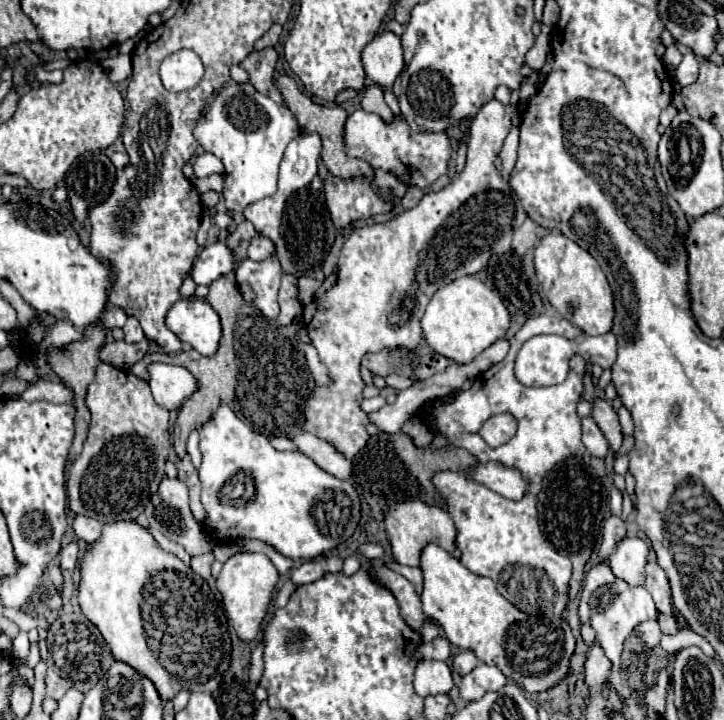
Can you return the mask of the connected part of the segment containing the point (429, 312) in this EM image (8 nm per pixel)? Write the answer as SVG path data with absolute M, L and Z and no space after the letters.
M474 276L458 278L440 288L430 298L430 304L422 316L422 330L428 346L458 364L472 362L482 350L504 338L508 326L510 314L500 296Z

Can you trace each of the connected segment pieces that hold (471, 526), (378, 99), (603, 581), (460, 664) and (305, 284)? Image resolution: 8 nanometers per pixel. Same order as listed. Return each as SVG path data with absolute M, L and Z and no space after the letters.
M450 470L436 472L432 484L444 498L446 510L454 520L460 562L470 572L492 578L498 592L522 612L530 616L560 616L568 604L572 564L544 540L538 526L536 496L526 492L520 500L508 500L470 480L466 474Z
M368 84L362 92L360 92L360 106L366 112L374 112L378 114L382 120L390 122L392 120L392 110L386 106L384 96L382 96L382 88L376 84Z
M606 562L594 564L592 570L586 574L584 578L584 590L580 596L580 606L578 606L578 616L582 624L588 624L594 628L596 632L596 640L600 644L600 648L604 650L604 656L610 660L612 670L610 670L610 682L616 688L616 692L622 698L630 698L634 688L630 688L624 672L622 672L622 662L620 662L620 654L624 650L624 642L630 634L630 630L642 622L642 620L650 620L650 618L658 618L658 610L652 602L652 596L644 590L644 588L634 588L628 586L624 580L616 578L610 570L610 566Z
M465 650L453 658L452 669L456 670L458 674L466 676L476 664L478 664L478 660L475 653L471 650Z
M302 276L302 278L298 280L298 288L300 288L300 300L302 300L302 302L310 302L310 296L312 296L312 292L316 292L316 290L320 288L320 282Z

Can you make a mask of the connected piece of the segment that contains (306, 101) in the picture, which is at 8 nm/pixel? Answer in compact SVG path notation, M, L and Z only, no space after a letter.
M280 76L276 80L276 86L284 98L284 104L290 108L290 112L298 118L298 124L304 132L308 134L318 134L322 138L322 150L320 150L320 160L324 162L324 166L328 168L328 172L332 172L334 176L340 178L352 178L352 176L372 176L374 170L370 168L370 164L366 160L360 158L348 158L344 154L344 124L346 124L346 110L340 106L332 106L332 108L322 108L320 104L312 102L302 90L298 90L296 82L290 76Z

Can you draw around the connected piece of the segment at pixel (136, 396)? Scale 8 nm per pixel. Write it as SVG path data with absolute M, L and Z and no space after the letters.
M104 362L98 364L96 378L88 386L86 406L90 408L92 416L90 430L82 454L72 462L68 472L68 482L66 482L68 506L74 514L92 516L102 524L116 520L136 520L138 514L144 510L146 502L150 500L152 486L156 488L156 482L164 476L164 462L168 458L168 446L170 446L168 410L160 408L154 402L148 382Z

